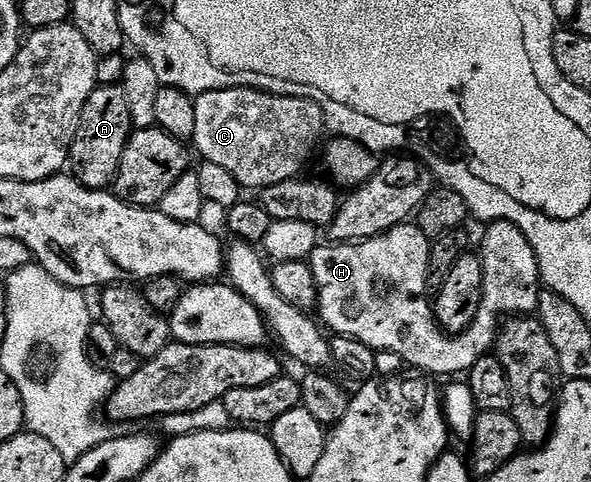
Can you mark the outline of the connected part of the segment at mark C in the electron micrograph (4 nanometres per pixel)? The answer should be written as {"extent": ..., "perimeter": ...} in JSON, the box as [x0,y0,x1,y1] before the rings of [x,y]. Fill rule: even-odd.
{"extent":[192,87,325,191],"perimeter":[[[229,87],[226,90],[208,91],[194,98],[196,111],[195,131],[192,138],[192,144],[196,145],[201,159],[204,162],[220,165],[223,169],[227,169],[232,176],[235,177],[238,184],[249,189],[258,189],[263,191],[267,187],[274,187],[275,184],[290,182],[296,175],[303,163],[303,158],[311,153],[313,145],[318,141],[322,131],[325,131],[325,122],[322,109],[318,103],[311,102],[309,99],[295,98],[293,96],[272,95],[269,92],[257,91],[253,87]]]}

